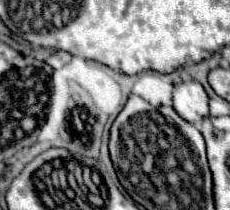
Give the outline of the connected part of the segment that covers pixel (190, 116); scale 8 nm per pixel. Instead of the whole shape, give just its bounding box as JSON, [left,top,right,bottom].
[173,81,209,123]

